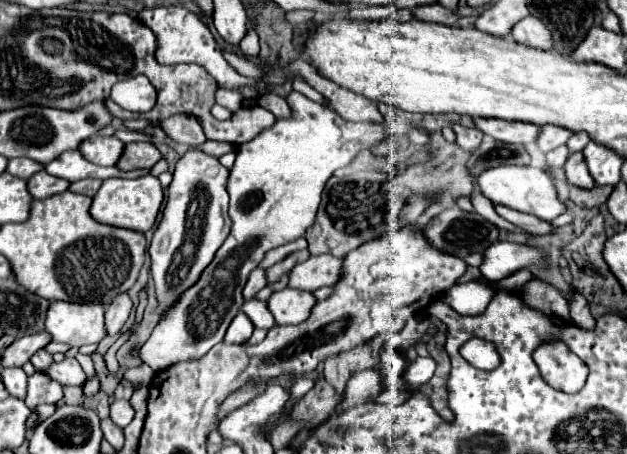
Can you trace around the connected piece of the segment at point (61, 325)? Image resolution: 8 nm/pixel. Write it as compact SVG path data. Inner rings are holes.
M52 301L48 307L48 315L46 315L46 331L52 335L52 341L68 343L70 347L100 343L106 335L106 331L104 331L104 305Z

